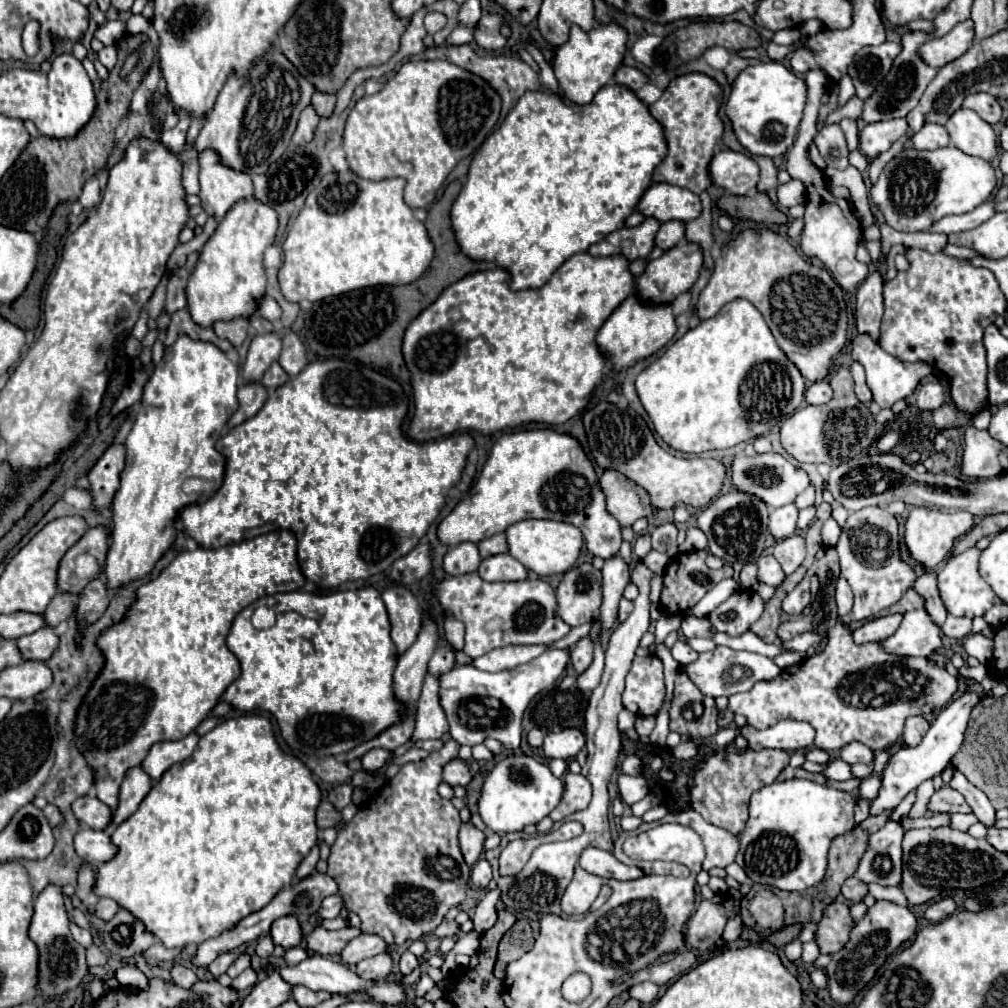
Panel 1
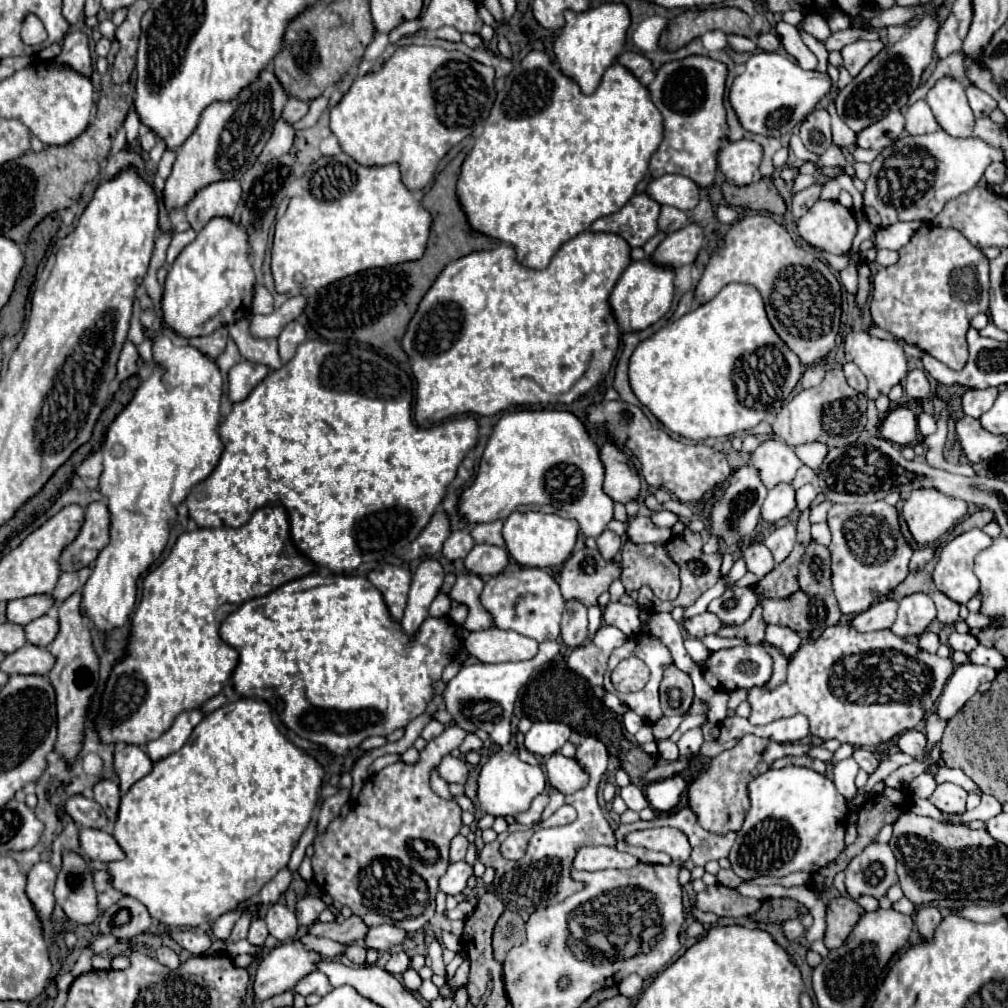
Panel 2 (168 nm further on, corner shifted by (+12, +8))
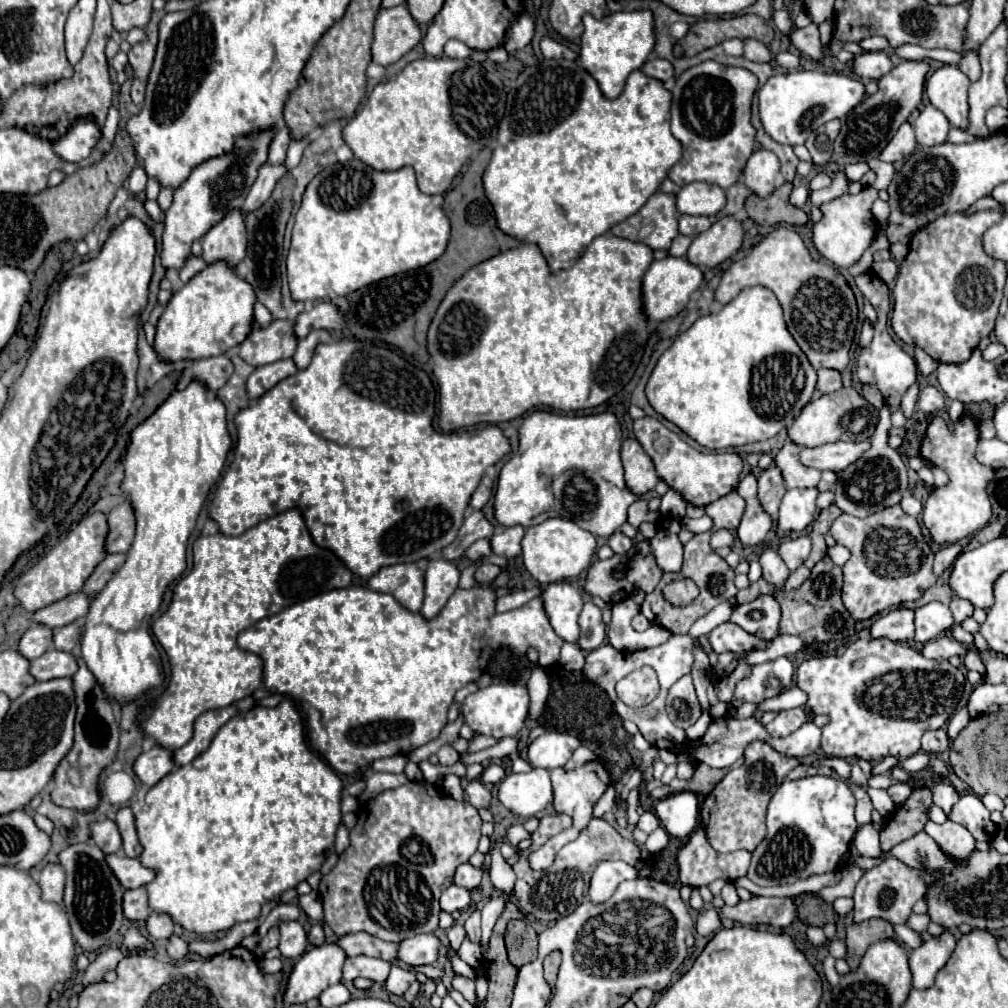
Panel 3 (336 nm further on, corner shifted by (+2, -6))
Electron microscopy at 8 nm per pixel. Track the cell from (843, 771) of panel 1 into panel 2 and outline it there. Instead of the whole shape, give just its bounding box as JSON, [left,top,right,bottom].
[834,758,860,812]

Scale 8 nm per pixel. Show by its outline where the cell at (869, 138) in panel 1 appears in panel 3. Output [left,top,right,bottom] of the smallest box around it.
[880,122,916,162]

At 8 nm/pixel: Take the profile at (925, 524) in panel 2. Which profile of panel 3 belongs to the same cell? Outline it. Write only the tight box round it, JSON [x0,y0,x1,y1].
[920,416,994,546]

